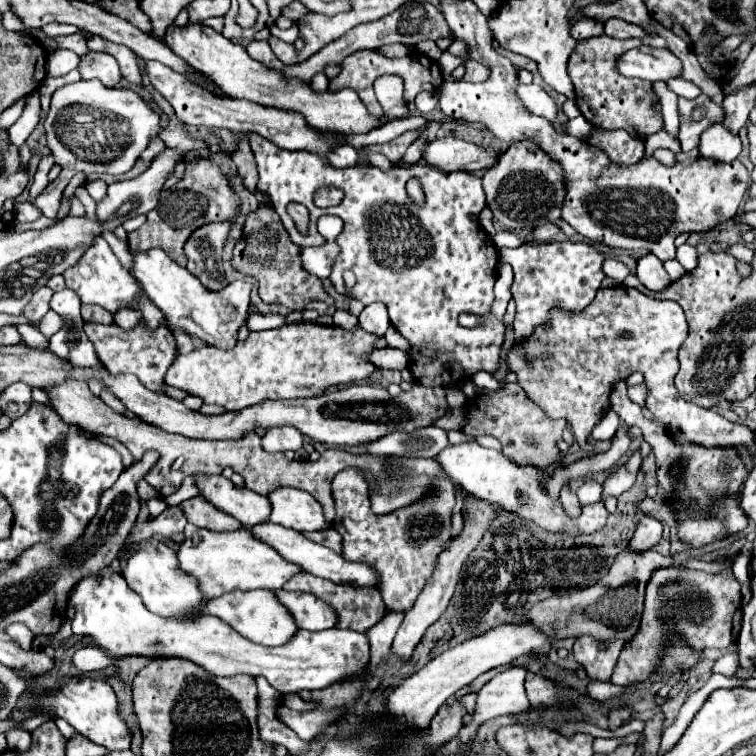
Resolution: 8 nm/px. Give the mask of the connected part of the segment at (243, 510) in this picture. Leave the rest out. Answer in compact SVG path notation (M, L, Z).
M195 474L193 478L199 496L203 496L215 508L221 508L223 512L235 516L243 526L267 522L267 516L271 512L267 496L251 492L249 488L237 488L229 478L221 474Z

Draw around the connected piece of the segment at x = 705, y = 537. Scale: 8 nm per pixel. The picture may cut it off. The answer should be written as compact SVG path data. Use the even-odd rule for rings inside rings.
M637 420L645 442L651 444L657 458L657 480L661 494L679 506L679 538L691 546L703 546L713 540L747 528L747 516L735 498L741 484L747 480L747 470L737 454L737 448L699 448L699 444L675 444L669 432L651 420Z

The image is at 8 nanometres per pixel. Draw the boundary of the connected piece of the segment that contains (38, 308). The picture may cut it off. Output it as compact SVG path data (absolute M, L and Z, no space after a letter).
M37 290L33 294L33 298L29 300L29 304L25 306L25 318L31 322L31 326L39 326L41 318L51 310L49 302L51 302L53 290Z

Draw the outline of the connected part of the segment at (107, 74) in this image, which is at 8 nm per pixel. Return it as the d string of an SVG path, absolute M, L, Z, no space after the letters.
M89 50L85 56L81 56L81 62L79 62L77 70L81 72L83 80L97 78L109 88L117 86L119 80L121 80L121 70L119 70L117 60L109 54L105 54L105 52Z

